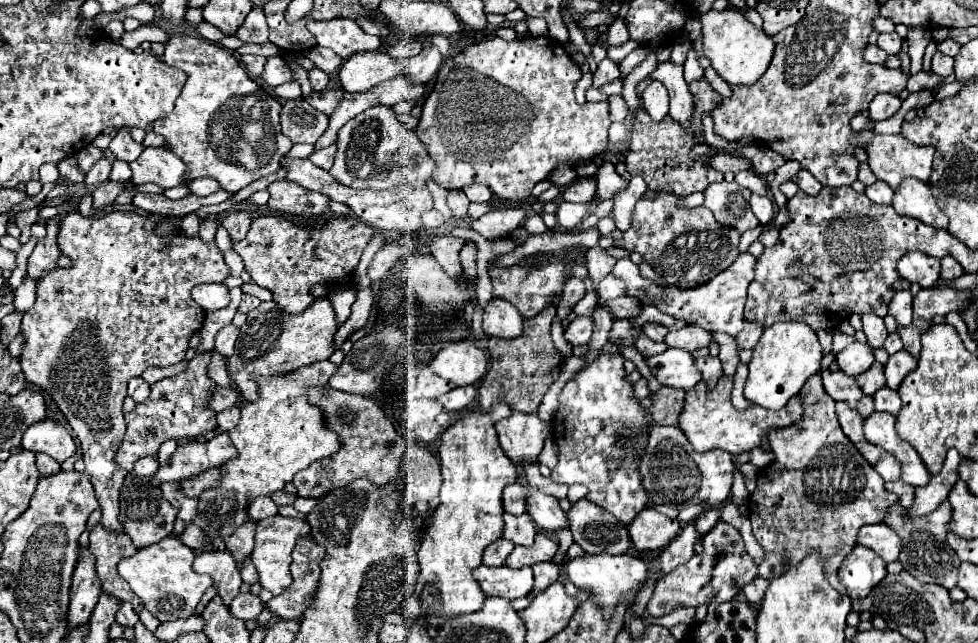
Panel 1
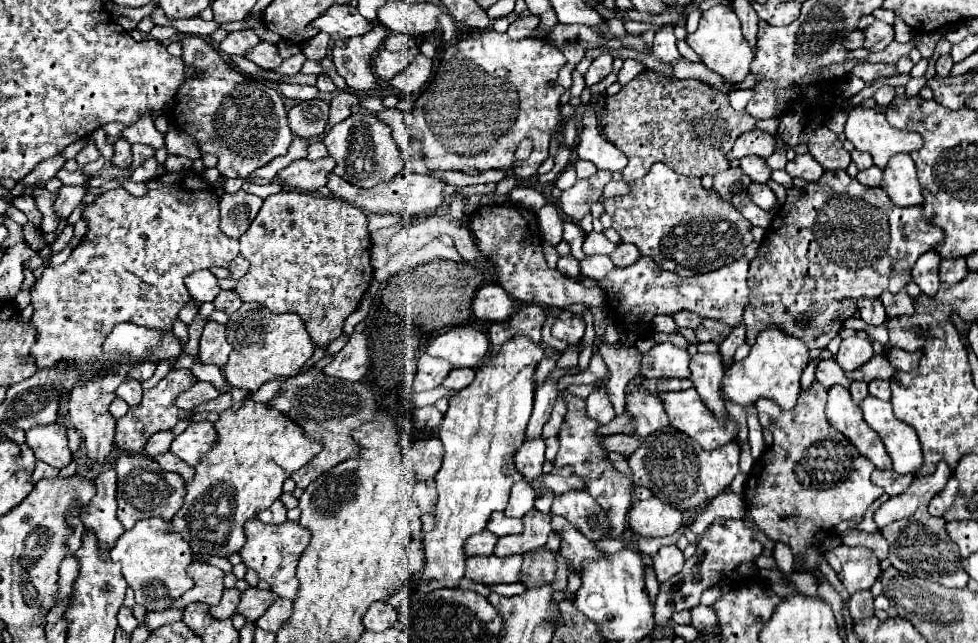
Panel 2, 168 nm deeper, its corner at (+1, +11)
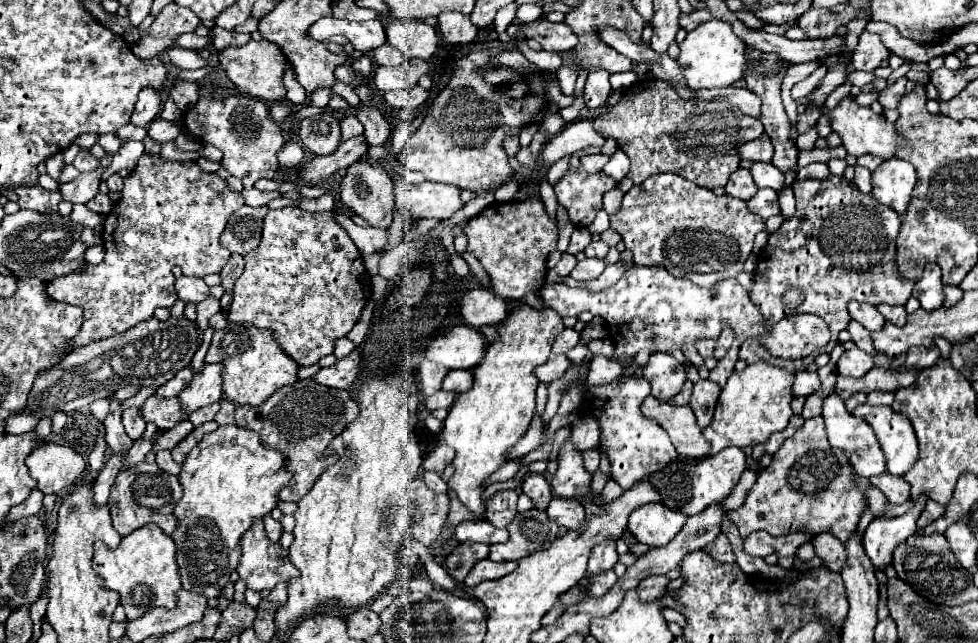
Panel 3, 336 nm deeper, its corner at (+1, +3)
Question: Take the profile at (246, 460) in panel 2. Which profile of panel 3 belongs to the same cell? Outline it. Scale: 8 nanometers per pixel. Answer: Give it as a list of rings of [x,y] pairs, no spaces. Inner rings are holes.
[[[235,424],[219,426],[215,432],[205,434],[189,452],[179,474],[183,498],[177,504],[177,528],[171,534],[177,544],[177,564],[181,568],[183,588],[205,592],[209,598],[219,594],[229,582],[229,574],[239,564],[239,538],[257,518],[265,518],[277,508],[279,492],[293,478],[293,472],[283,468],[283,452],[267,448],[255,430],[239,428]]]

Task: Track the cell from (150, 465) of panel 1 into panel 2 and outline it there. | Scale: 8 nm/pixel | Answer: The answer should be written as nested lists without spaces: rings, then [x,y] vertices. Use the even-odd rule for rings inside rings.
[[[169,430],[169,432],[159,432],[159,434],[153,434],[151,438],[149,438],[149,442],[145,444],[145,454],[147,456],[151,456],[151,458],[155,458],[157,454],[163,454],[163,452],[167,452],[169,450],[169,446],[171,446],[171,442],[173,442],[173,432]]]

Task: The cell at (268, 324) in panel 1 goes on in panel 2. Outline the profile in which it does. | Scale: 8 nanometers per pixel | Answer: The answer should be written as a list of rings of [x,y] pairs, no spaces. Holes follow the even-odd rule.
[[[243,304],[229,316],[227,340],[233,346],[223,374],[233,388],[257,392],[267,380],[297,376],[303,364],[313,356],[313,342],[305,330],[305,322],[297,314],[273,314],[265,306]]]

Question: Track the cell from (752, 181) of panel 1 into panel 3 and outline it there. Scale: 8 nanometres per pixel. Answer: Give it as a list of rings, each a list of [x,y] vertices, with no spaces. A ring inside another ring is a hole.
[[[755,162],[751,166],[751,176],[757,184],[757,188],[773,188],[779,190],[785,182],[785,176],[781,170],[777,170],[773,164],[767,162]]]

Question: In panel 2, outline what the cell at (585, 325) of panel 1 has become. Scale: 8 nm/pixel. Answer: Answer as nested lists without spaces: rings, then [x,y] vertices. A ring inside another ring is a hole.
[[[573,316],[569,320],[557,320],[551,326],[551,334],[569,344],[577,344],[577,342],[581,342],[581,338],[585,334],[585,322],[579,316]]]

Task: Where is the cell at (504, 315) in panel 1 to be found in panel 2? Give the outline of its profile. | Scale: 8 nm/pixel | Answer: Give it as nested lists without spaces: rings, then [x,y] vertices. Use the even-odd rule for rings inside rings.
[[[487,284],[473,298],[473,314],[485,322],[505,322],[513,314],[513,300],[499,284]]]

